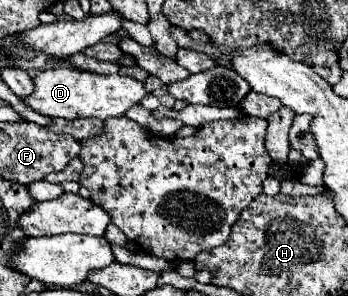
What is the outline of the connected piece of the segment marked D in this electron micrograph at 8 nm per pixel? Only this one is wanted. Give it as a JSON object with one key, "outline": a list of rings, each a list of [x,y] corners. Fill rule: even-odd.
{"outline":[[[50,68],[34,74],[32,78],[34,90],[30,96],[22,98],[26,106],[32,110],[50,116],[50,118],[100,118],[106,120],[110,116],[124,116],[128,108],[134,104],[140,104],[140,100],[148,94],[144,90],[144,84],[130,78],[130,76],[94,76],[90,72],[78,70],[78,68]]]}

